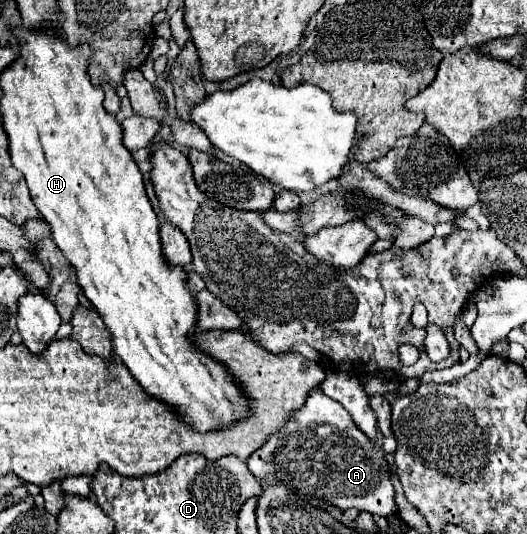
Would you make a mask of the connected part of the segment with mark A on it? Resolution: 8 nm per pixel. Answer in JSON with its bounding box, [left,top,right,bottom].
[246,388,398,516]

